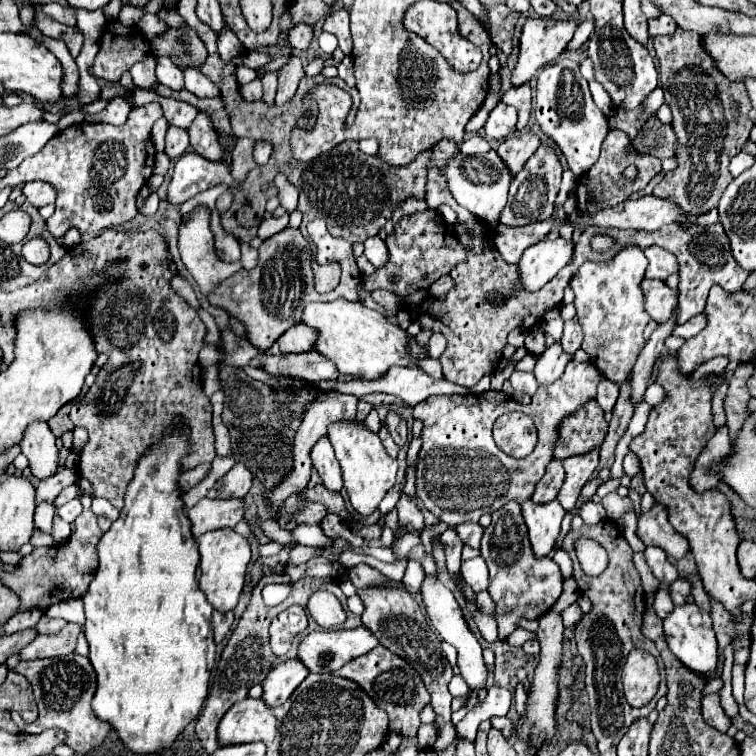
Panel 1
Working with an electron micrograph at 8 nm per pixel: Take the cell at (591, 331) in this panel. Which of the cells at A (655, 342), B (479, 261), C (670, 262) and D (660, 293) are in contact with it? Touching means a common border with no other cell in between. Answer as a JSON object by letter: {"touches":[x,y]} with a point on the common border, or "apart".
{"A":{"touches":[637,357]},"B":{"touches":[579,266]},"C":{"touches":[647,260]},"D":{"touches":[642,300]}}

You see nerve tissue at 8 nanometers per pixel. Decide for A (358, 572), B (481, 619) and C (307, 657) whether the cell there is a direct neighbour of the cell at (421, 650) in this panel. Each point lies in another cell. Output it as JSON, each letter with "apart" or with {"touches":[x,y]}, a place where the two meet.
{"A":{"touches":[373,584]},"B":"apart","C":{"touches":[370,633]}}

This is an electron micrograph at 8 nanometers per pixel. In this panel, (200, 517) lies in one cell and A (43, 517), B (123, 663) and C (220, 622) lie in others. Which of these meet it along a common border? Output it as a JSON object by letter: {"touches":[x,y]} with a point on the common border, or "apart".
{"A":"apart","B":{"touches":[189,524]},"C":"apart"}

